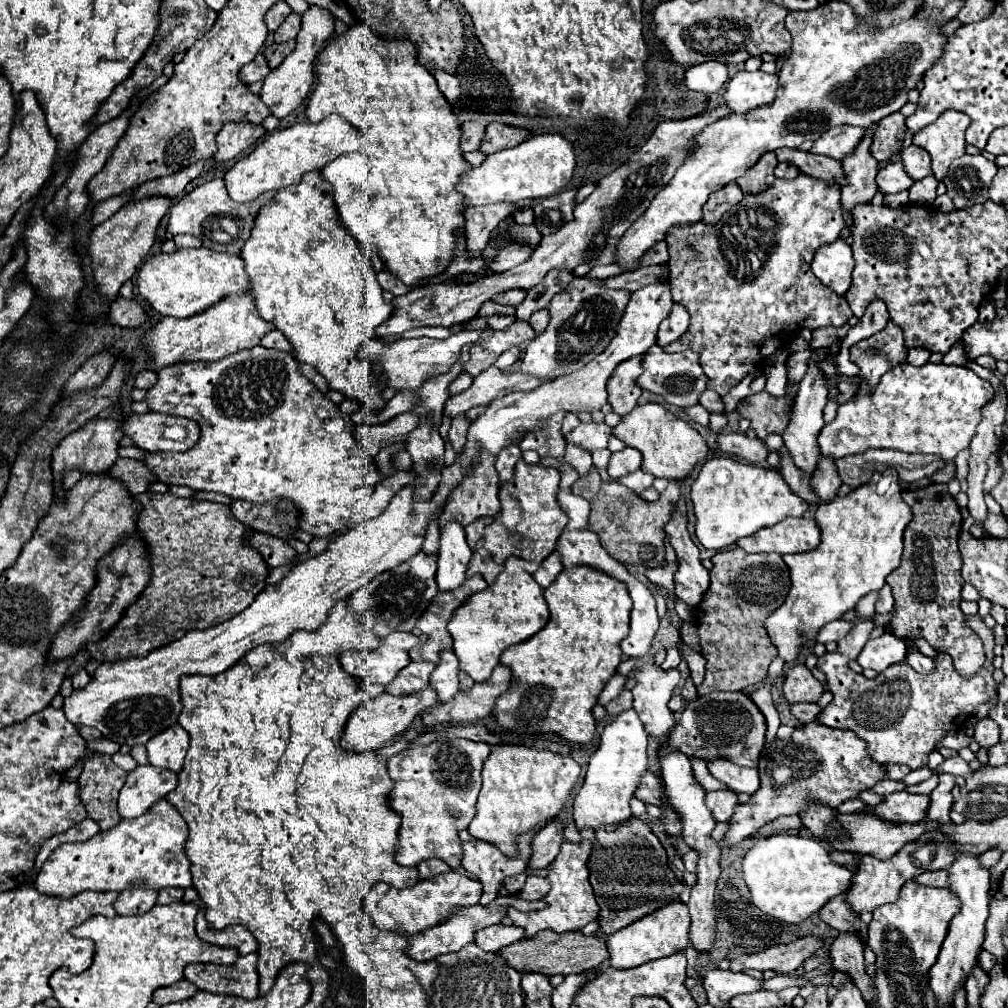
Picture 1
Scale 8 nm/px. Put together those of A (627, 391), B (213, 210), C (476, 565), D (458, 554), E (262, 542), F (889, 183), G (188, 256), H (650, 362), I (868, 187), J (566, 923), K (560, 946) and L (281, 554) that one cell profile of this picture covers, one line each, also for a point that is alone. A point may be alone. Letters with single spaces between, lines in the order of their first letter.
A
B
C
D
E L
F
G
H
I
J
K

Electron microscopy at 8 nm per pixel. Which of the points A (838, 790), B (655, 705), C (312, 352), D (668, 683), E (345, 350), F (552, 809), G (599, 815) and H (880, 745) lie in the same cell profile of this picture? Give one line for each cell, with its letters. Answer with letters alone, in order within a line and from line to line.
A
B D
C E
F
G
H

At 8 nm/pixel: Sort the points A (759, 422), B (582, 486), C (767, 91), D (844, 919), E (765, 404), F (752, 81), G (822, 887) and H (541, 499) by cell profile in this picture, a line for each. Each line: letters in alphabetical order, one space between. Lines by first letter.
A E
B
C F
D
G
H

